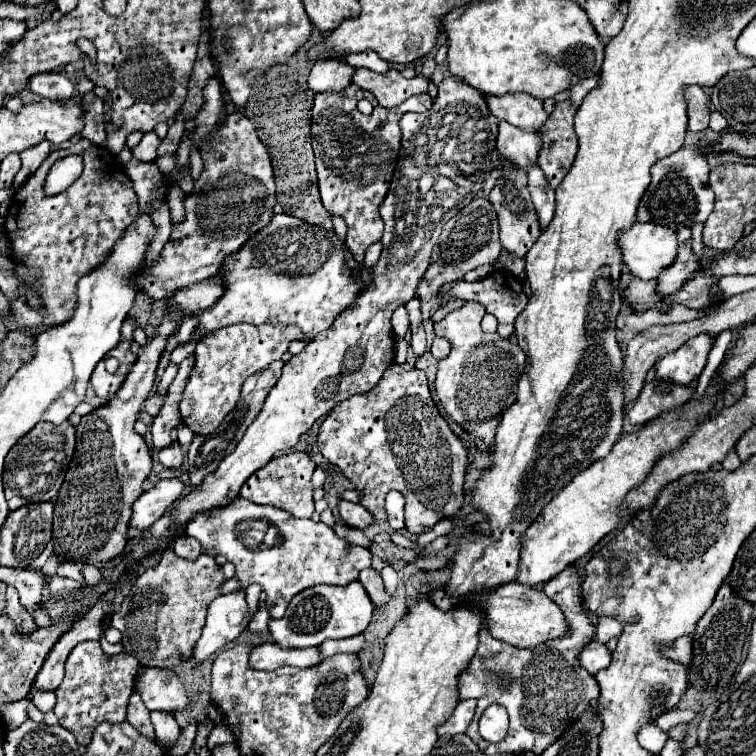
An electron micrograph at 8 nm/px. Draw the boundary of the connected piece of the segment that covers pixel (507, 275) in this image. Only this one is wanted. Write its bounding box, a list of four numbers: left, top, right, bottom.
[445,271,527,339]

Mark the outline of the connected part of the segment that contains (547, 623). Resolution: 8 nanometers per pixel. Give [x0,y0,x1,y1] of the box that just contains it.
[481,581,567,649]

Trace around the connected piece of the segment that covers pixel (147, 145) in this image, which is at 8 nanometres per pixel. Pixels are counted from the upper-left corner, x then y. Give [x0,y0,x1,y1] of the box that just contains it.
[131,131,159,161]

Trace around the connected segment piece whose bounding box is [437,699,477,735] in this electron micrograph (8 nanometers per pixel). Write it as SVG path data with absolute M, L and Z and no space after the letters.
M467 699L467 701L459 701L451 719L441 725L437 731L439 735L457 735L457 733L465 733L467 725L471 723L473 715L475 715L475 707L477 707L477 701L475 699Z

